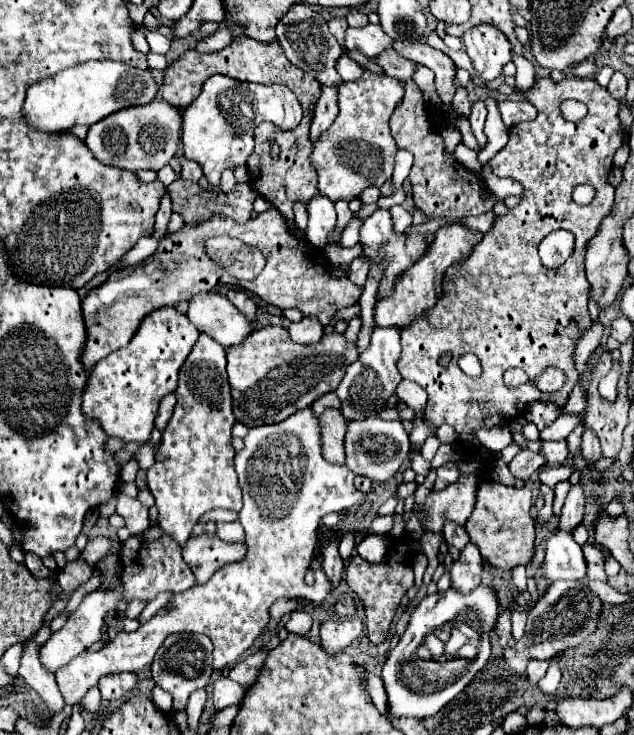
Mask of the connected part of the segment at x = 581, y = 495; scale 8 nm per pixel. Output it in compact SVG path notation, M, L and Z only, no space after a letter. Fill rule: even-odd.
M579 482L579 484L573 484L569 490L569 496L559 516L559 528L573 530L583 520L583 512L585 512L585 486Z

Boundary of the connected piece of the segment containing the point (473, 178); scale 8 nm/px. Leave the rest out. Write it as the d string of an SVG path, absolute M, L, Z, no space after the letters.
M393 48L385 50L379 56L379 60L375 60L375 62L385 70L385 74L391 74L397 80L407 82L407 96L403 98L403 102L395 108L395 112L391 116L391 132L393 132L397 146L403 150L409 150L415 156L413 170L409 174L409 180L413 184L415 206L431 220L435 220L435 218L461 220L461 218L479 216L479 214L491 210L495 198L491 198L491 200L483 198L483 194L487 190L483 184L477 182L477 174L463 168L461 164L457 164L455 158L445 158L443 138L439 132L431 130L431 122L427 120L427 108L423 102L423 94L417 88L417 84L411 80L413 72L415 72L415 64L411 60L403 58L401 54L397 54Z

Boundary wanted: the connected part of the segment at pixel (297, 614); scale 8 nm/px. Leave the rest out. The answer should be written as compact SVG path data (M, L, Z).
M295 610L291 612L291 618L287 620L285 630L297 636L305 636L311 630L311 624L313 624L313 618L305 610Z

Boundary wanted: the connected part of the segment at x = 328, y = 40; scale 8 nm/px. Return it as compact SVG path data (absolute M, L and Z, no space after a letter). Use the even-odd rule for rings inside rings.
M307 4L291 6L291 10L277 24L277 38L279 38L279 44L285 52L285 56L295 66L309 72L319 84L327 84L327 86L339 86L341 84L339 72L335 70L335 62L345 54L345 50L335 40L335 36L329 32L327 22L319 12L313 12Z

